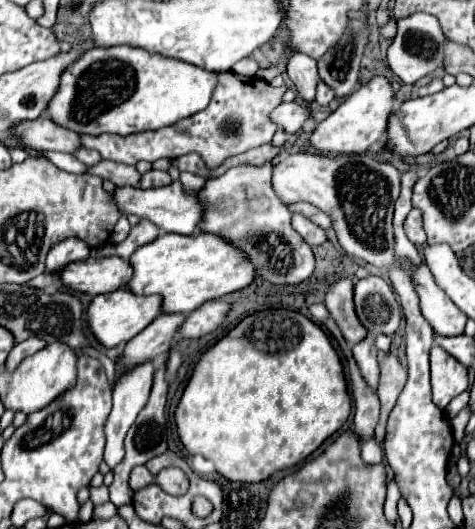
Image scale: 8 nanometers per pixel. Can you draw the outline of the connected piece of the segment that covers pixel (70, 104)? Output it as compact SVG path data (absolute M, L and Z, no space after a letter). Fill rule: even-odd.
M120 44L114 48L90 48L76 60L60 78L60 88L48 106L50 118L70 128L78 134L120 134L128 136L142 130L158 130L170 126L182 118L188 118L204 110L218 84L218 72L206 72L204 68L194 68L194 64L182 64L182 60L168 60L166 56L148 54L144 48L128 48Z

